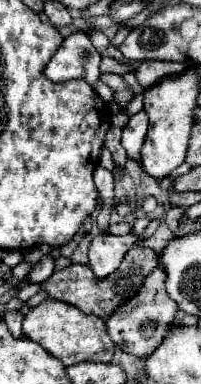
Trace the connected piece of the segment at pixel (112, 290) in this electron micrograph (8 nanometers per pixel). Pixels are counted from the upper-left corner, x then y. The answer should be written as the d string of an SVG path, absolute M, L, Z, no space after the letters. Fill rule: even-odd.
M135 245L127 251L127 257L121 261L119 271L111 273L103 279L95 277L95 273L91 273L89 269L83 271L83 267L75 267L75 275L73 273L53 273L47 281L43 283L31 283L31 281L23 281L17 299L27 301L33 295L37 295L39 291L45 291L51 299L61 299L67 301L71 305L75 305L77 309L81 309L87 315L99 315L99 317L109 317L121 303L125 297L133 297L139 291L139 285L145 281L147 273L151 273L151 269L157 267L157 253L153 253L151 249L143 247L143 245Z

